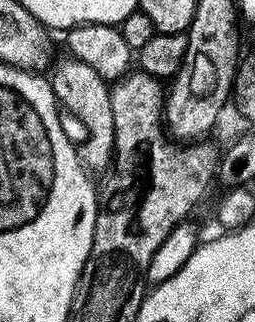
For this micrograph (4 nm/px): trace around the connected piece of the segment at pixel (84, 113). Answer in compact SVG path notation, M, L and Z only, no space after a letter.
M66 58L54 64L49 75L49 82L55 91L55 98L66 110L68 107L83 122L83 127L87 130L87 140L81 143L81 158L86 170L88 172L103 171L106 167L110 168L116 160L115 118L111 104L111 87L107 80L100 77L97 69L89 69L89 65L85 65L80 59Z

